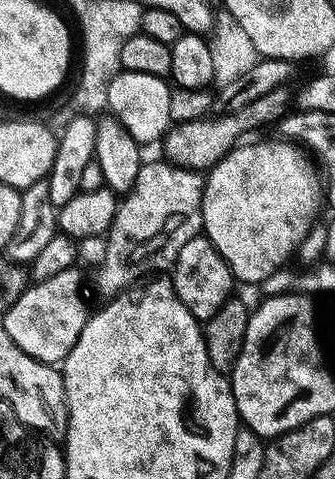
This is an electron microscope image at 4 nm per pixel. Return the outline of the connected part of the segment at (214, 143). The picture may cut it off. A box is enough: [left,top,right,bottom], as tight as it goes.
[160,87,292,172]

